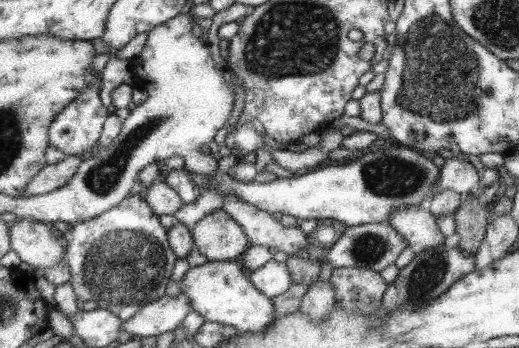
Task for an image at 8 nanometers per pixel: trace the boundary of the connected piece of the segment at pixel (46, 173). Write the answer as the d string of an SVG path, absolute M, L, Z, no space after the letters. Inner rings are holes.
M66 155L66 157L56 164L45 166L40 173L29 181L24 190L23 197L31 195L47 194L52 190L57 190L65 186L72 180L73 175L80 168L83 157L80 155Z

